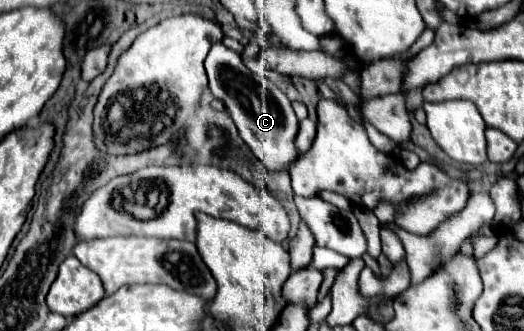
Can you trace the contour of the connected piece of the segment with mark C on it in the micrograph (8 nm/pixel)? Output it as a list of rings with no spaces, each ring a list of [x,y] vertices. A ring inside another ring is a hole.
[[[214,45],[206,57],[206,73],[210,79],[210,91],[216,99],[222,99],[230,111],[242,141],[252,149],[266,171],[290,171],[298,161],[300,151],[296,147],[298,119],[290,105],[290,99],[266,77],[252,77],[250,69],[242,63],[240,55],[224,45]]]

